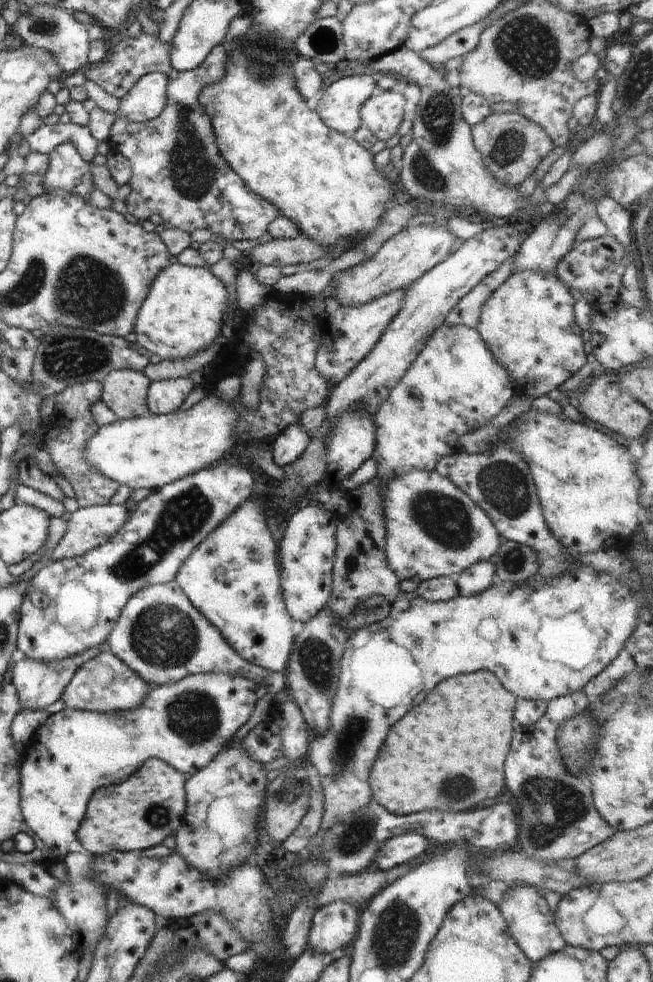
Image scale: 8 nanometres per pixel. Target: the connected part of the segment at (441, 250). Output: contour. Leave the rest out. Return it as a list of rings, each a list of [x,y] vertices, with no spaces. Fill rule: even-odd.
[[[446,225],[412,226],[384,241],[375,255],[355,267],[333,274],[334,300],[346,307],[367,303],[398,289],[406,289],[425,272],[441,263],[458,238],[448,232]]]

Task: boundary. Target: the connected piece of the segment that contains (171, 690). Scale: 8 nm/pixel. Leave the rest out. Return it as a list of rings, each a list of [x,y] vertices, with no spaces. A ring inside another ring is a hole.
[[[222,673],[190,675],[177,683],[150,688],[141,706],[131,711],[95,713],[92,711],[79,711],[65,708],[63,711],[59,711],[54,715],[49,716],[44,721],[44,724],[42,724],[36,732],[33,732],[32,738],[27,740],[27,743],[22,750],[22,758],[19,766],[21,778],[20,806],[26,824],[28,824],[28,826],[39,836],[39,839],[44,842],[47,849],[55,856],[56,862],[62,862],[66,853],[69,852],[70,844],[77,839],[77,830],[79,829],[81,822],[84,820],[88,801],[97,788],[114,786],[124,782],[148,759],[163,760],[166,764],[174,767],[179,773],[182,773],[187,778],[191,777],[200,769],[203,769],[204,766],[206,766],[208,762],[220,752],[220,749],[230,741],[233,736],[235,736],[234,734],[238,732],[238,729],[248,722],[248,718],[250,718],[256,702],[258,702],[258,700],[260,700],[266,693],[264,690],[265,688],[263,686],[240,675],[225,675]]]

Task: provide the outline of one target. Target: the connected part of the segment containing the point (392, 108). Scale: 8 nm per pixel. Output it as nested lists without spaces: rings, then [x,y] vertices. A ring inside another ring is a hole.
[[[384,91],[371,96],[360,109],[360,116],[364,125],[373,132],[378,140],[394,142],[396,132],[407,114],[405,108],[407,100],[402,94],[394,91]]]

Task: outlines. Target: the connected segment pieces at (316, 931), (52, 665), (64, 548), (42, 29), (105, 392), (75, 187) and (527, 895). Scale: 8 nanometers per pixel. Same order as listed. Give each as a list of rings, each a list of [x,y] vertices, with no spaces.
[[[338,901],[320,907],[312,915],[308,948],[321,955],[333,956],[350,948],[357,936],[358,908]]]
[[[106,642],[102,645],[96,645],[82,651],[81,653],[74,654],[73,657],[66,657],[60,661],[40,662],[34,659],[24,657],[23,660],[14,664],[10,671],[8,678],[16,688],[16,692],[21,702],[21,709],[30,709],[33,711],[46,709],[56,700],[60,700],[62,693],[68,683],[72,680],[74,673],[90,659],[99,655],[103,650],[106,650]]]
[[[111,504],[81,507],[72,512],[70,519],[63,523],[67,530],[59,543],[55,545],[51,561],[81,557],[84,553],[106,544],[129,520],[129,513],[124,505]]]
[[[38,5],[31,8],[28,14],[21,14],[13,25],[24,44],[46,49],[55,56],[65,75],[81,72],[89,66],[88,51],[90,48],[87,26],[77,22],[72,12],[60,7]]]
[[[112,371],[101,382],[101,394],[98,398],[116,413],[118,419],[146,417],[150,414],[147,407],[150,383],[151,380],[142,371]]]
[[[65,142],[56,146],[48,155],[49,165],[42,181],[44,193],[54,193],[62,189],[88,201],[95,184],[89,163],[79,155],[78,148]]]
[[[516,884],[509,887],[504,892],[500,902],[495,905],[499,908],[505,923],[509,926],[509,931],[514,940],[533,963],[541,960],[547,954],[561,951],[561,948],[566,945],[558,927],[554,924],[549,904],[546,903],[541,891],[532,885]]]

